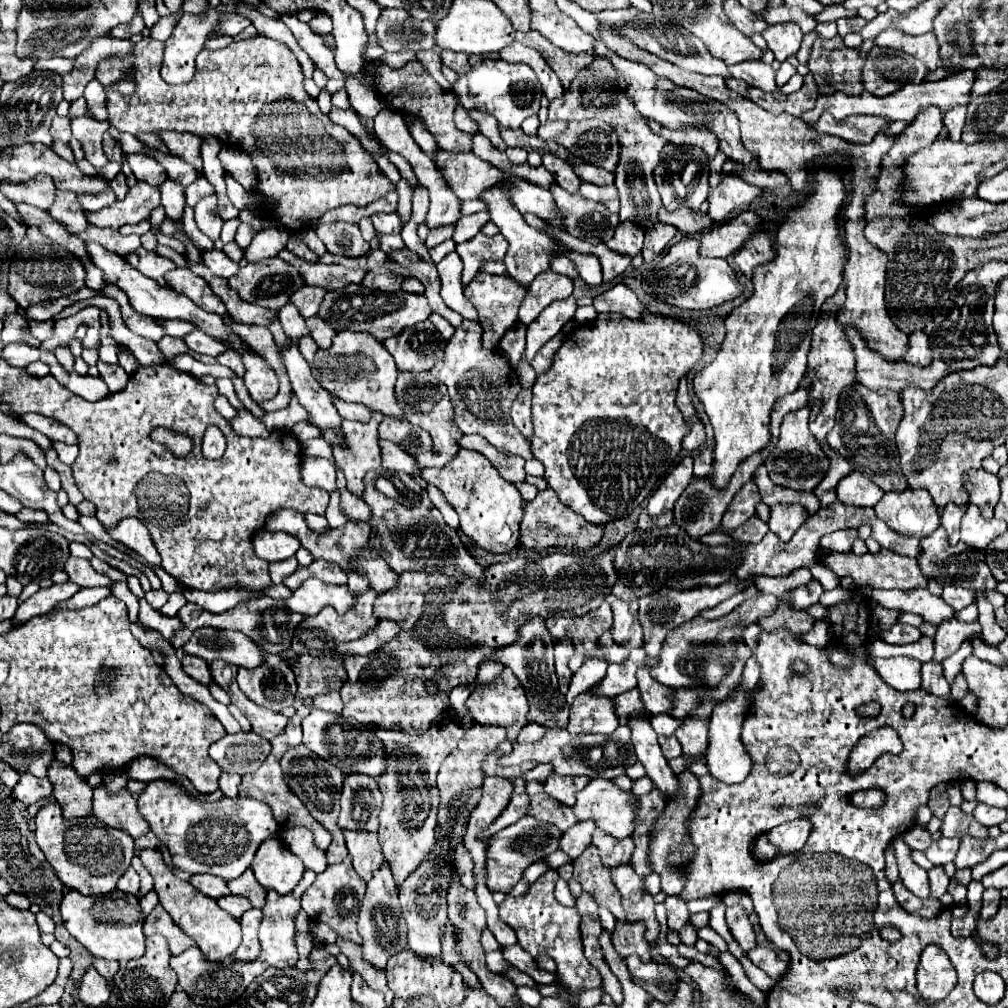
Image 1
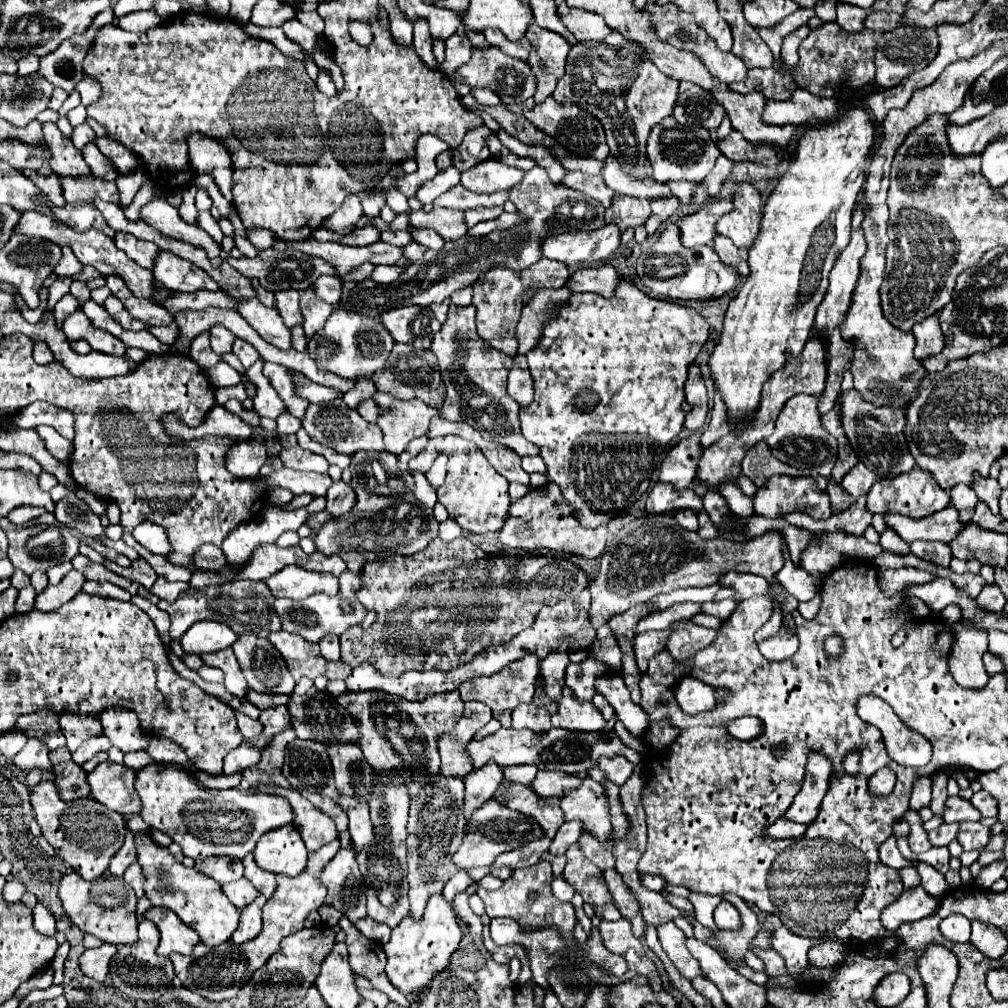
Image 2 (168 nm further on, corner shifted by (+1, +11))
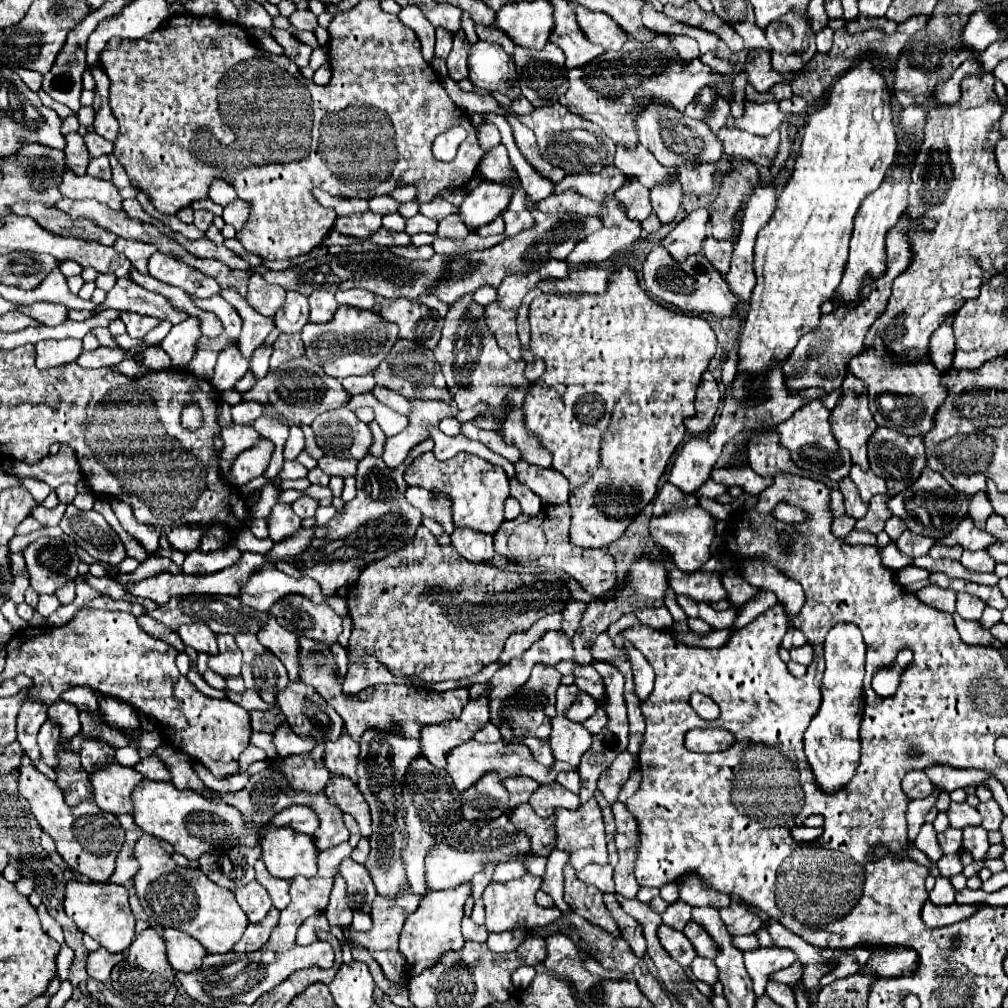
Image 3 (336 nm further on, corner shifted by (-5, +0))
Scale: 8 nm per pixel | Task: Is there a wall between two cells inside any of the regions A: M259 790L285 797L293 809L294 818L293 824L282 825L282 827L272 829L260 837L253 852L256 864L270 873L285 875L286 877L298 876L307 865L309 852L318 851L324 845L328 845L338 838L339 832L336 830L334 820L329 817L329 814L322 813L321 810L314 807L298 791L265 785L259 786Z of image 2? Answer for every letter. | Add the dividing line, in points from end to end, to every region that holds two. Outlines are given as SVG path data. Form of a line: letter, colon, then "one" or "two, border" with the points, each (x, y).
A: two, border (294, 823), (295, 829), (308, 852)

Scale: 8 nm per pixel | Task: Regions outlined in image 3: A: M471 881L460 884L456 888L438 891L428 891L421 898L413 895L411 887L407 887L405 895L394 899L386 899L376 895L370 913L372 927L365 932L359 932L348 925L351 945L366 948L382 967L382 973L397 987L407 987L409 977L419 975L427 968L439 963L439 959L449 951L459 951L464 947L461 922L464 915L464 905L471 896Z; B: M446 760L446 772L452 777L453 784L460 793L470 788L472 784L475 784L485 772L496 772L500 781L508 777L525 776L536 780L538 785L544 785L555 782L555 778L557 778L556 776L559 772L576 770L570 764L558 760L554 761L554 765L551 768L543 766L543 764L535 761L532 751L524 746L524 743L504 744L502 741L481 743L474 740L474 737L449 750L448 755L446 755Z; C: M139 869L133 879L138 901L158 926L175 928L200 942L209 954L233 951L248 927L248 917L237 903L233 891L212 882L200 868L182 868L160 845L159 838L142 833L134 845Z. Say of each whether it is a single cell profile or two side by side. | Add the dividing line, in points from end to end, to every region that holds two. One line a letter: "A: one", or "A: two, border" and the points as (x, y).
A: two, border (418, 898), (414, 909), (404, 919), (398, 934), (398, 949), (404, 958), (409, 976)
B: one
C: one

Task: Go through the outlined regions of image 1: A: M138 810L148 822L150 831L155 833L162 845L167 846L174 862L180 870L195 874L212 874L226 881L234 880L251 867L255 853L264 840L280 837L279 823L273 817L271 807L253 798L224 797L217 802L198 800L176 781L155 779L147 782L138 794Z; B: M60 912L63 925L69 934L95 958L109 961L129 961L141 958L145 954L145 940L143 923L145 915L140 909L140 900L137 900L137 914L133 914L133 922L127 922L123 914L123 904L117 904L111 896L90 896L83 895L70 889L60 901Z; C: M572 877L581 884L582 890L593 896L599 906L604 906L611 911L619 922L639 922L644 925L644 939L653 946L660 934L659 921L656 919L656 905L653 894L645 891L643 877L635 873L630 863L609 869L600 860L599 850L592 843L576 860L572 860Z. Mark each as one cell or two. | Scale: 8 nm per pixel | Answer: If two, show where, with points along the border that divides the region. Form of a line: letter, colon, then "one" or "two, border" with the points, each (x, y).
A: one
B: one
C: two, border (611, 869), (611, 882), (619, 894), (626, 920)

